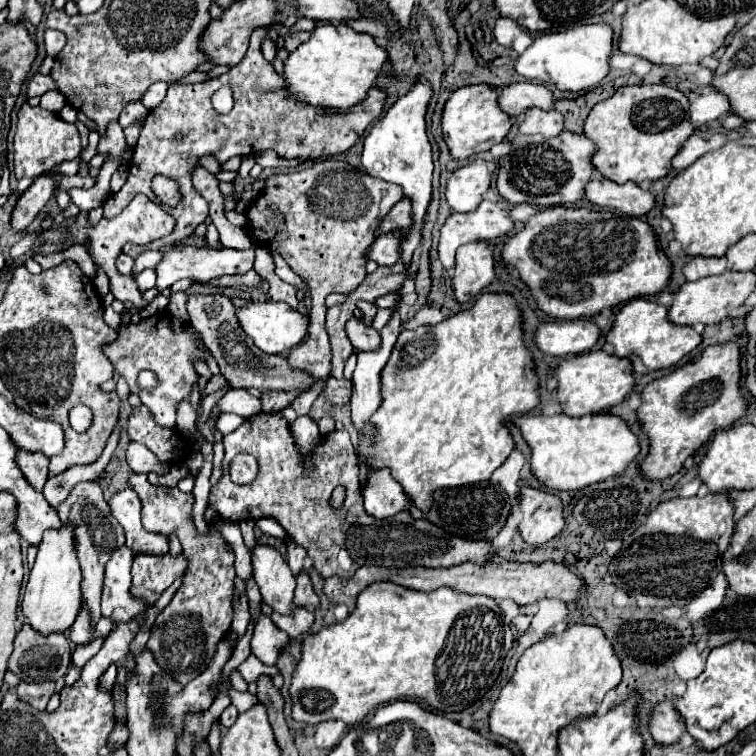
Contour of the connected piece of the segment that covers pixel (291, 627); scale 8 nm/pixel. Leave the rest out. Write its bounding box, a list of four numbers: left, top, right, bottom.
[271,607,313,637]

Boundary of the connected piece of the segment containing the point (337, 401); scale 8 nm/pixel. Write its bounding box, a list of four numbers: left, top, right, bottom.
[323,379,351,407]

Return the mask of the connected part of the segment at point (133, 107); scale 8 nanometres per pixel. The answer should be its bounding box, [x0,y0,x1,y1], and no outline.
[119,103,147,129]

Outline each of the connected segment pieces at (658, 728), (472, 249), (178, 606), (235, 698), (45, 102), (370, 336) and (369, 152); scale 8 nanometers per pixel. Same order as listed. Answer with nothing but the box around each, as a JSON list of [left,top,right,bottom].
[[649,701,685,745],[451,241,495,303],[129,473,235,685],[219,683,257,713],[41,91,65,113],[345,315,381,351],[361,83,433,267]]

